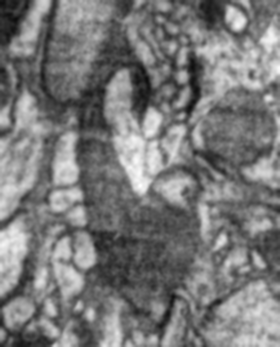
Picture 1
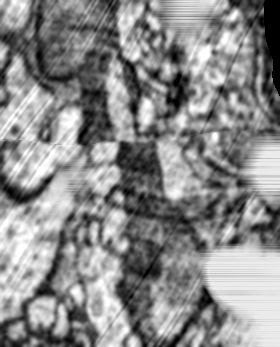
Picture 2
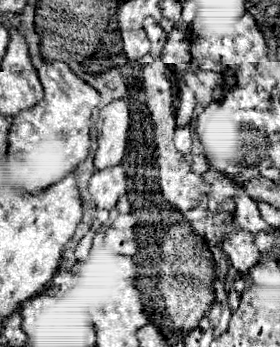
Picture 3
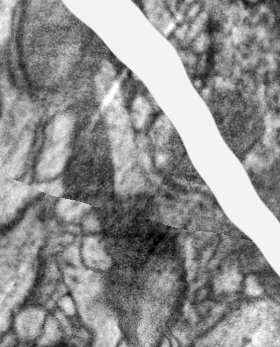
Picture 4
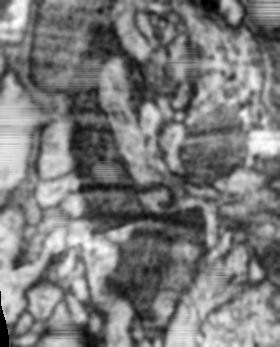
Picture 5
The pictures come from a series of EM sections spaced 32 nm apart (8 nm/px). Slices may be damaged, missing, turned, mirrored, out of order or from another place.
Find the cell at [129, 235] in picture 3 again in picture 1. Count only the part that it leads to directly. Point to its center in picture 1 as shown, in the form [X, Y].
[86, 252]

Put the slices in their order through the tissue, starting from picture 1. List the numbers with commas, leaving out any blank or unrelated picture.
1, 5, 4, 2, 3

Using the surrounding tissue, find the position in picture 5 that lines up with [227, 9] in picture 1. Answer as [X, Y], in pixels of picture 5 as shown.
[222, 0]

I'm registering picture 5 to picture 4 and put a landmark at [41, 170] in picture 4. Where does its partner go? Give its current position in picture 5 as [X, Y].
[48, 169]

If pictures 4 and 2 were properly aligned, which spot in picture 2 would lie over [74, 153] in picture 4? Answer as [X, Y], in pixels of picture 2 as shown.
[121, 148]

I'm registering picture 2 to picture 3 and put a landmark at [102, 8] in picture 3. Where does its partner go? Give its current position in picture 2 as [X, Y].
[102, 4]

